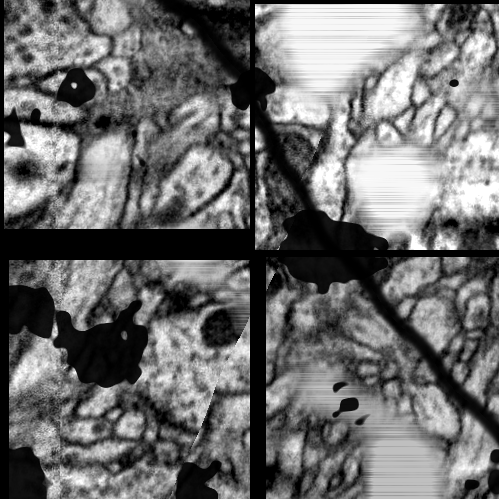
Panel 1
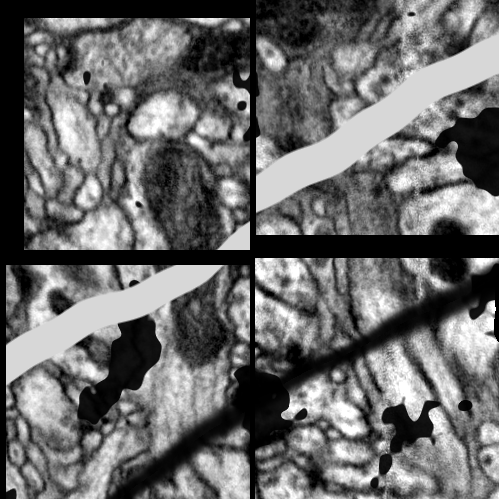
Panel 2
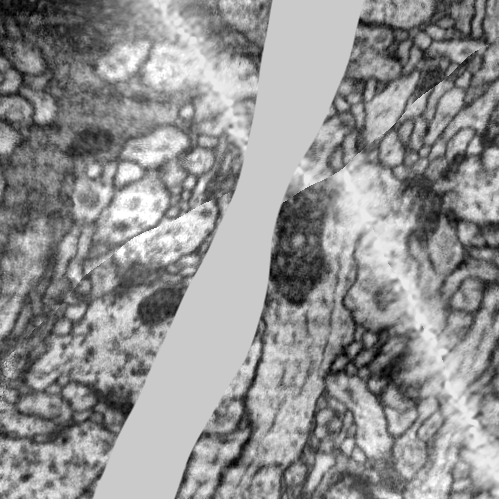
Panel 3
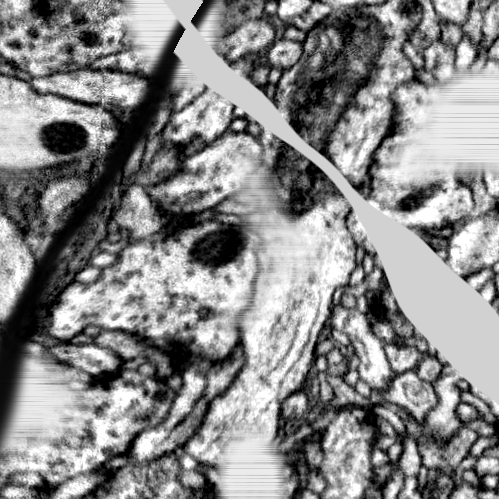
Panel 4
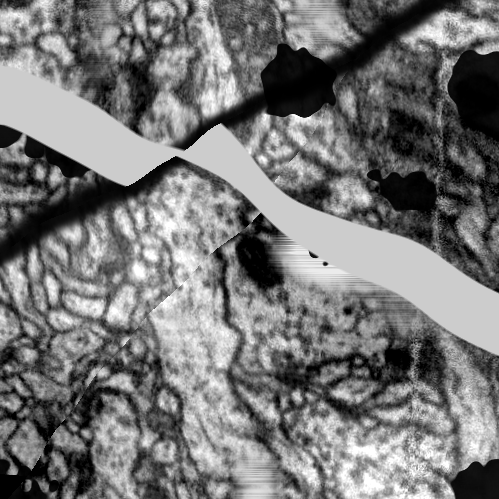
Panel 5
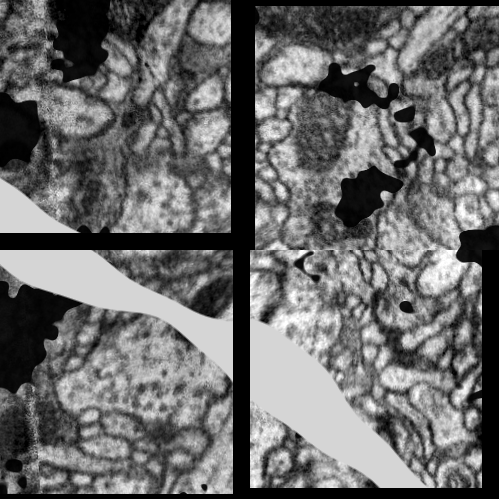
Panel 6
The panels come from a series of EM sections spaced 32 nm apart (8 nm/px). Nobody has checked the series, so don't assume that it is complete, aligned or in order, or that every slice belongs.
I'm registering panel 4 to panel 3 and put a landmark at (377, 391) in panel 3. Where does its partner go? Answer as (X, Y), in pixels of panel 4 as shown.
(375, 327)

